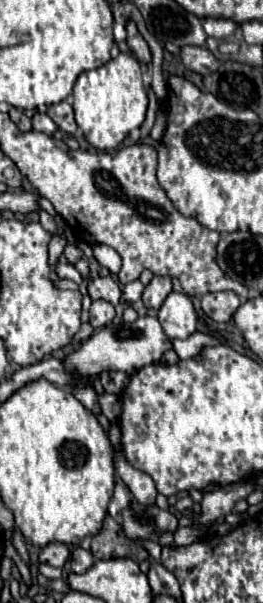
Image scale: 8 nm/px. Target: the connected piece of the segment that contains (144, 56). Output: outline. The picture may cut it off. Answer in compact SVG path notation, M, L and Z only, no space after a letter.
M128 21L126 31L128 31L128 39L126 39L126 41L128 41L130 49L134 51L134 57L136 57L140 63L150 65L150 63L152 63L152 53L150 53L150 47L148 47L148 43L144 41L144 37L138 33L136 23L134 23L134 21Z

